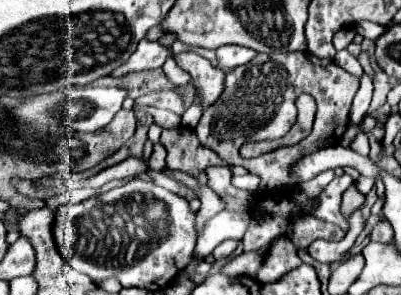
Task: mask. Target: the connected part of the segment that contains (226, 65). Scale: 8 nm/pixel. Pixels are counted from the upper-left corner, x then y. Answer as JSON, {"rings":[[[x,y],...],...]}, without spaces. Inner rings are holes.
{"rings":[[[221,46],[217,50],[217,60],[219,60],[219,68],[223,70],[233,70],[235,66],[247,64],[257,56],[255,50],[251,48],[243,48],[243,46]]]}

